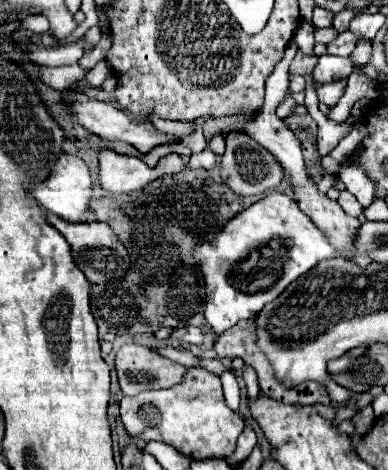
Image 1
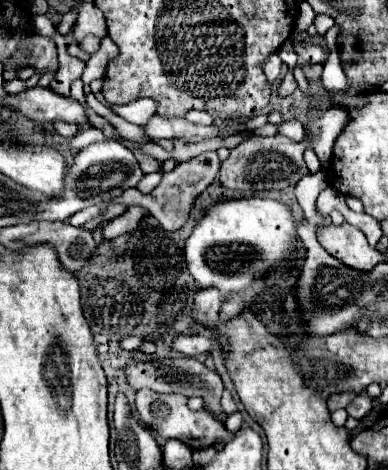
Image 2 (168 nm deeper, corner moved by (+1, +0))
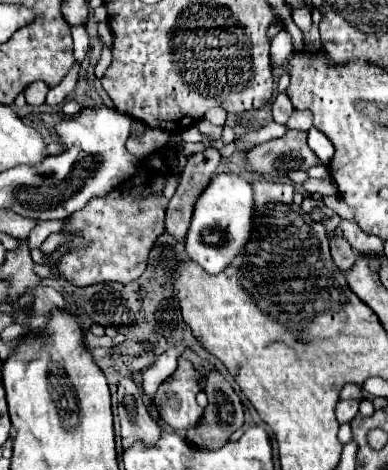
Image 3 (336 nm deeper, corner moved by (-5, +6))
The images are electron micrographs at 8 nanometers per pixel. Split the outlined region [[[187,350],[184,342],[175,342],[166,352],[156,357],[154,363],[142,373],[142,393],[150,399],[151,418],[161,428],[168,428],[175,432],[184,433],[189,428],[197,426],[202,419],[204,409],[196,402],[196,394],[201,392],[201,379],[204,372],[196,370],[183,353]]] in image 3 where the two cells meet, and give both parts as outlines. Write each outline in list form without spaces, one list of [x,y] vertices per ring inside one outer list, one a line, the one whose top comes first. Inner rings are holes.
[[[175,342],[166,352],[158,355],[154,363],[142,372],[142,393],[150,399],[149,413],[154,422],[157,422],[161,428],[164,428],[164,425],[163,421],[161,421],[159,409],[155,405],[155,395],[157,395],[159,386],[163,382],[169,381],[171,374],[176,371],[177,363],[179,363],[178,357],[183,356],[185,350],[187,350],[187,346],[185,346],[184,342]]]
[[[187,356],[178,357],[178,360],[170,380],[159,386],[155,405],[164,427],[184,433],[197,426],[204,413],[196,402],[196,394],[202,390],[200,381],[204,372],[196,370]]]

